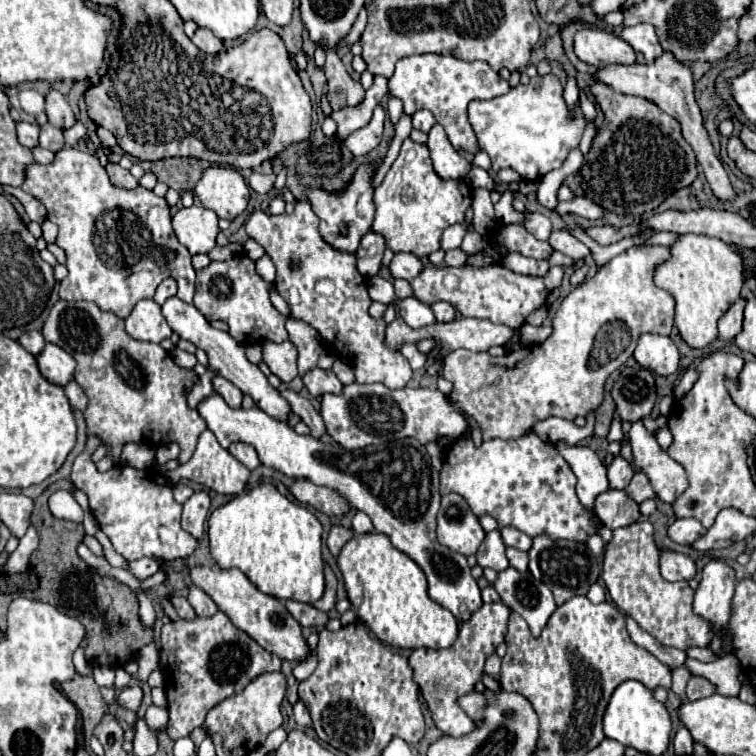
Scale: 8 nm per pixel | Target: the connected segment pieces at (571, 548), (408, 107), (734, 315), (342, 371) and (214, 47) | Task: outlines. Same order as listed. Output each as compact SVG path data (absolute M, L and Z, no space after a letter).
M538 535L538 537L534 537L534 543L532 543L528 555L530 555L530 565L528 565L530 573L538 581L542 581L550 587L550 591L554 593L556 605L562 605L576 595L586 595L588 587L592 583L596 583L600 577L598 561L586 543L566 541L566 539L554 541L548 535Z
M412 55L398 61L394 77L390 77L390 95L404 101L404 113L412 115L418 109L428 109L436 121L446 129L450 143L458 151L478 153L478 143L474 129L468 121L468 103L472 99L494 99L510 91L508 81L504 81L486 61L462 61L452 55Z
M740 297L740 299L728 309L728 313L722 317L722 321L718 321L720 339L724 339L724 341L732 341L732 339L742 331L744 307L746 307L746 299Z
M336 359L336 361L334 361L332 371L336 373L336 377L338 377L344 385L350 385L350 383L354 381L354 369L352 369L346 361L342 361L342 359Z
M198 27L198 29L196 29L192 41L194 41L194 45L198 45L204 53L210 53L210 55L220 53L222 47L224 47L222 39L218 39L210 29L204 29L204 27Z

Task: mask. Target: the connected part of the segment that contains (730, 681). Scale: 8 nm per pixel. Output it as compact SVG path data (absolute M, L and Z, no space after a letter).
M726 653L714 663L702 663L696 659L688 659L686 667L692 675L702 675L708 681L714 681L720 695L738 697L738 693L740 693L740 681L738 681L740 665L738 665L738 659L734 657L734 653Z

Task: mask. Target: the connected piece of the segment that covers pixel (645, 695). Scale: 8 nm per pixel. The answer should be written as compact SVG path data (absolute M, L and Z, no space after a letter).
M624 681L620 683L606 707L604 719L604 735L610 739L620 741L624 747L634 747L642 753L652 753L652 755L662 755L668 749L670 743L670 731L672 731L672 721L670 715L664 707L664 703L656 701L652 691L642 685L640 681Z

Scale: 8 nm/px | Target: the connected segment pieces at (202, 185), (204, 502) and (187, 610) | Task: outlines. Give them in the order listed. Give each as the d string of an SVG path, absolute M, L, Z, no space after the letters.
M210 165L196 183L194 195L206 209L216 211L218 217L234 219L246 209L250 189L240 171L232 167Z
M204 491L194 493L194 495L184 503L182 527L184 527L184 531L188 531L194 539L200 539L200 537L202 537L204 521L206 521L206 517L208 517L208 509L210 509L210 497L208 497L208 493L204 493Z
M172 595L170 597L170 601L172 601L172 605L174 605L174 609L176 609L176 613L182 617L182 619L194 619L196 617L196 613L194 613L194 609L190 607L190 603L184 599L184 597L178 597L178 595Z

